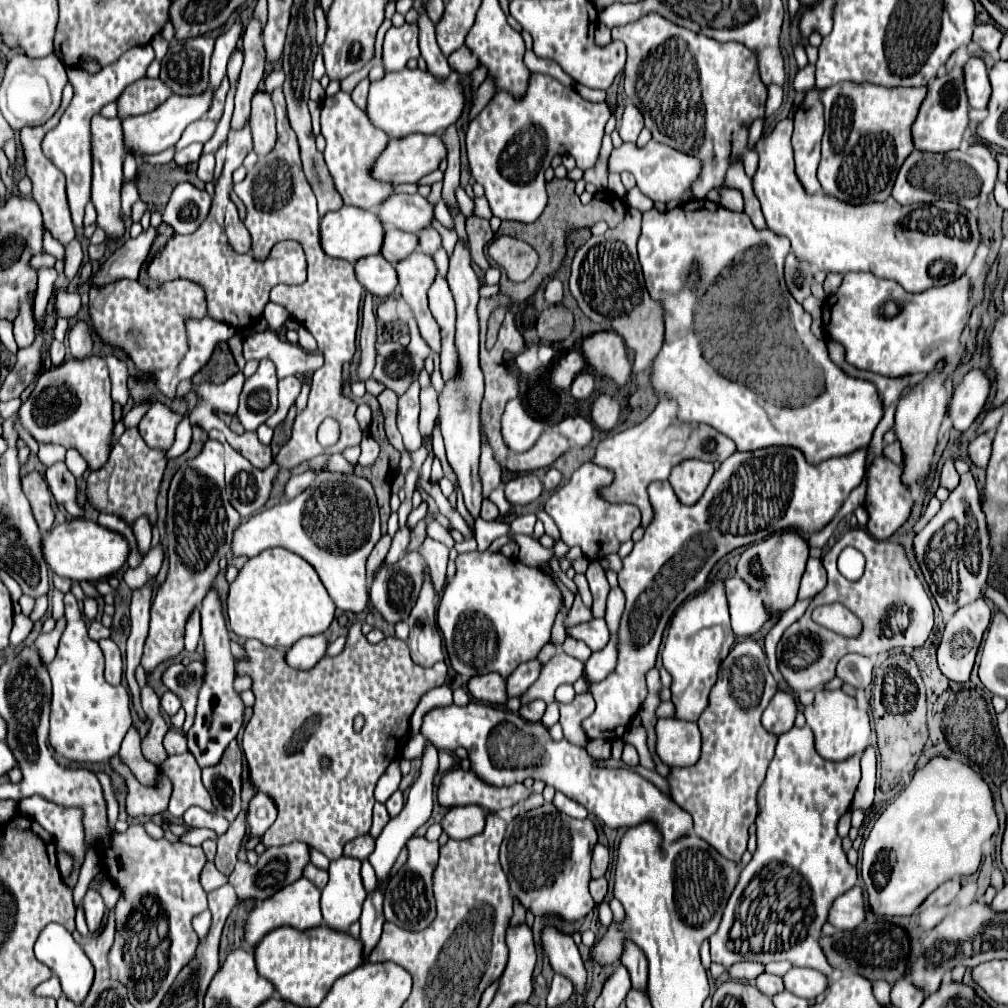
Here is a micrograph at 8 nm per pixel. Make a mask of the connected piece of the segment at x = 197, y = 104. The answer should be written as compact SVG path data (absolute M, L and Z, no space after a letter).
M212 88L202 92L202 96L178 96L178 94L174 94L162 106L158 106L154 112L148 112L142 116L130 116L130 118L122 120L126 148L130 148L136 156L140 156L140 154L158 154L170 146L174 146L180 140L180 136L188 124L202 120L208 114L210 104L212 104L212 96L214 96Z

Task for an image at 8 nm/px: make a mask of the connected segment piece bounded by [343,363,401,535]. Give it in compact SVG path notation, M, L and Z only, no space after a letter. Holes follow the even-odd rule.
M344 364L343 376L344 376L344 394L349 398L352 398L358 405L366 403L371 407L372 410L372 424L373 427L377 425L377 432L370 432L370 436L380 444L380 456L378 460L368 466L368 468L362 468L362 466L356 466L356 474L370 480L372 486L374 486L374 492L378 496L378 506L380 506L380 519L381 519L381 533L382 535L387 533L387 522L390 518L390 486L392 486L392 478L396 476L398 472L400 462L400 452L388 442L388 438L384 431L384 420L377 420L380 414L380 408L376 400L373 403L372 399L377 399L369 393L365 394L365 399L354 398L351 391L351 380L350 377L350 364ZM374 407L374 408L372 408Z

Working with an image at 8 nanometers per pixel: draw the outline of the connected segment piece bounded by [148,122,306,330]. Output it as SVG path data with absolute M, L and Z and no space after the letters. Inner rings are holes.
M246 122L242 130L230 130L226 146L228 146L226 164L216 184L208 218L202 222L202 226L194 234L184 236L184 234L174 232L172 238L164 244L164 248L160 248L152 256L148 264L148 276L154 280L156 286L162 286L170 280L190 280L198 284L206 294L208 316L212 320L224 322L230 326L236 324L236 330L246 330L246 328L252 328L262 316L264 306L270 300L268 298L270 288L280 283L299 285L306 280L306 256L302 252L302 246L294 240L278 242L270 250L270 256L266 260L254 260L254 256L238 254L234 252L234 248L230 248L230 242L226 240L226 232L224 232L224 210L230 200L228 194L232 190L232 172L242 164L248 152L252 152L250 122ZM228 314L234 314L236 320L230 318Z

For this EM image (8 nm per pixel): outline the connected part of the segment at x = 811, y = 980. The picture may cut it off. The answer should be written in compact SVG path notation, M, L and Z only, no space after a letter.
M792 968L784 976L784 984L788 992L806 1000L814 1000L816 996L826 992L826 988L830 986L830 978L822 976L822 972L814 968Z

